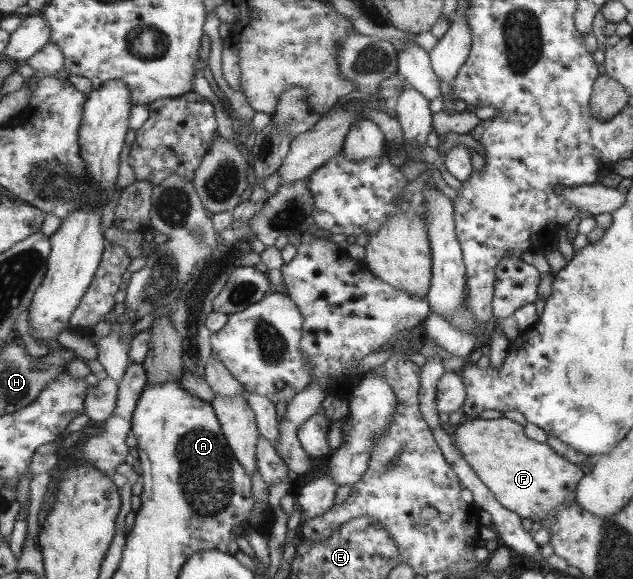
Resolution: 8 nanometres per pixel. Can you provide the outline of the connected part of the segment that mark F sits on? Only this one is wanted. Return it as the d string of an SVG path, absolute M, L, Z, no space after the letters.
M502 415L496 419L477 417L463 424L459 423L454 430L453 441L481 483L489 488L505 509L516 513L521 519L531 519L534 522L548 517L547 511L555 510L558 505L565 503L565 497L576 490L577 484L584 477L580 466L569 463L569 460L557 455L548 444L529 438L520 424Z

